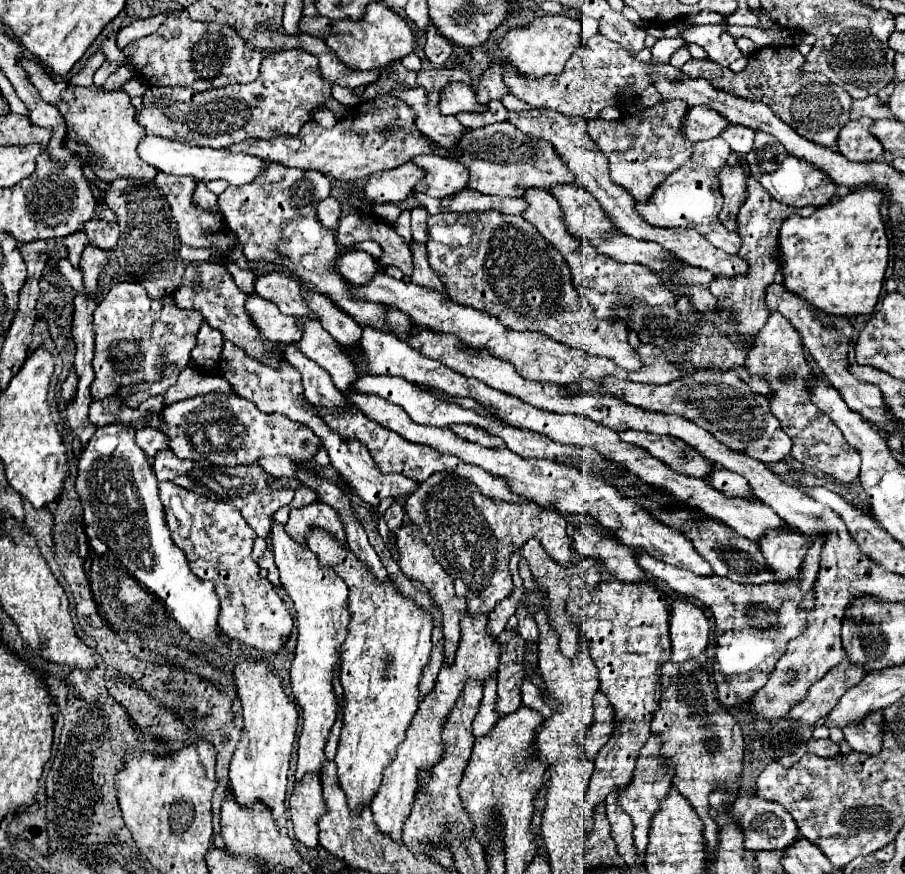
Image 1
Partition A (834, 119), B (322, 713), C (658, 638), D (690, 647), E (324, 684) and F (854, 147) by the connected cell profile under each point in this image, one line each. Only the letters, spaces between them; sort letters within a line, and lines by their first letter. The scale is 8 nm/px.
A
B E
C
D
F

